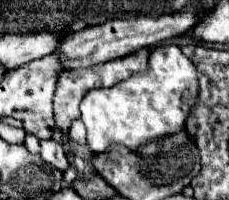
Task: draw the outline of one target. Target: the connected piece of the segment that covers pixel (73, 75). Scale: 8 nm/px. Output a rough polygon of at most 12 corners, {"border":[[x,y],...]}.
{"border":[[150,48],[84,70],[66,70],[54,92],[54,120],[66,134],[80,102],[148,72]]}

